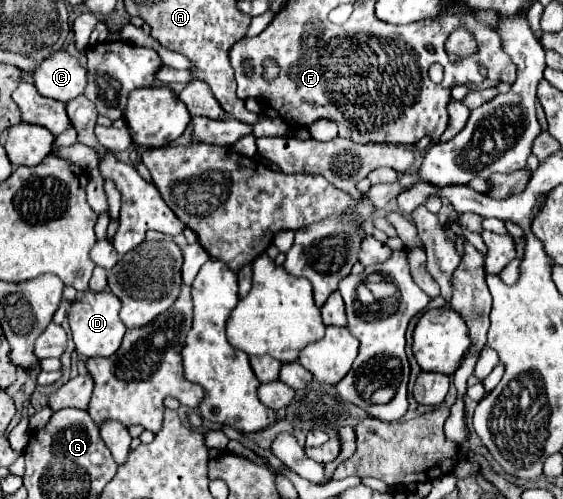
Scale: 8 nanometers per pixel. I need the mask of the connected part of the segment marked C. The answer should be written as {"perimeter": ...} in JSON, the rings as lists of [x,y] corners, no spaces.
{"perimeter":[[[58,51],[36,67],[34,85],[42,97],[68,103],[84,93],[86,69],[70,53]]]}

